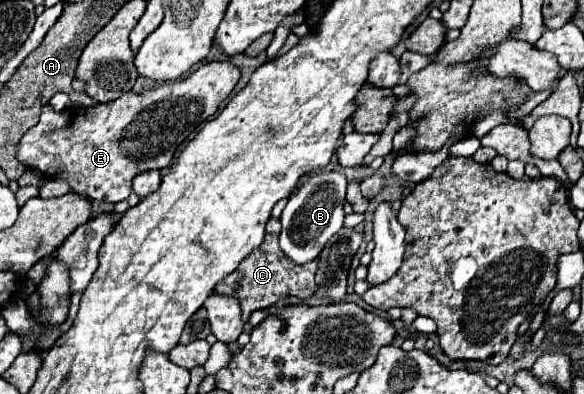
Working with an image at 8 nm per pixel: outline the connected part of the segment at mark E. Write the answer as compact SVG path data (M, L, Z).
M207 62L185 80L167 82L139 94L129 90L107 104L65 108L61 112L45 104L39 122L17 142L17 160L27 170L35 170L45 178L67 182L73 192L97 202L115 204L133 192L131 180L137 174L171 164L179 144L217 112L239 76L239 68L231 62Z

